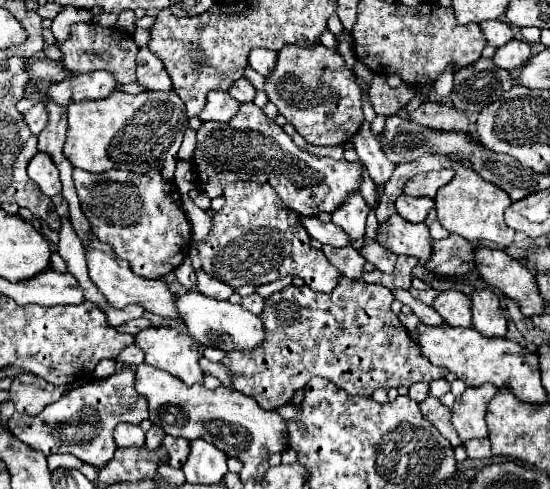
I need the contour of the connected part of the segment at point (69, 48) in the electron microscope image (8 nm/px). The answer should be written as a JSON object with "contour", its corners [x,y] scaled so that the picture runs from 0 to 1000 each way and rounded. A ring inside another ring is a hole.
{"contour":[[[136,47],[129,51],[125,80],[107,92],[115,108],[115,137],[129,145],[129,153],[162,149],[162,145],[198,145],[216,170],[242,170],[245,166],[245,112],[253,96],[238,80],[235,67],[209,59],[209,55],[184,55],[176,47]]]}

